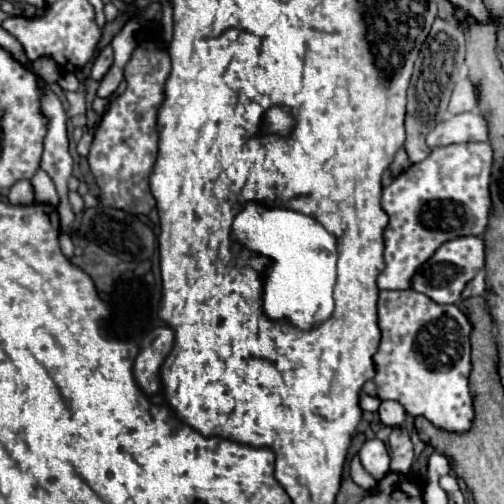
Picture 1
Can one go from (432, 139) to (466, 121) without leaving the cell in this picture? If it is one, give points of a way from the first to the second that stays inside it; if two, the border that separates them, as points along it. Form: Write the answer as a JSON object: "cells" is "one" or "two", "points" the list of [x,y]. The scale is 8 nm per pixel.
{"cells":"one","points":[[433,136]]}

